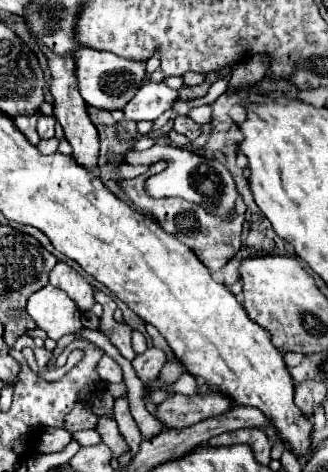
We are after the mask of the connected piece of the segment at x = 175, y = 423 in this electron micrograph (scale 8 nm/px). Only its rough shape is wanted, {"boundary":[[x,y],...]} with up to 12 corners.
{"boundary":[[171,394],[155,408],[169,430],[231,410],[229,398]]}

